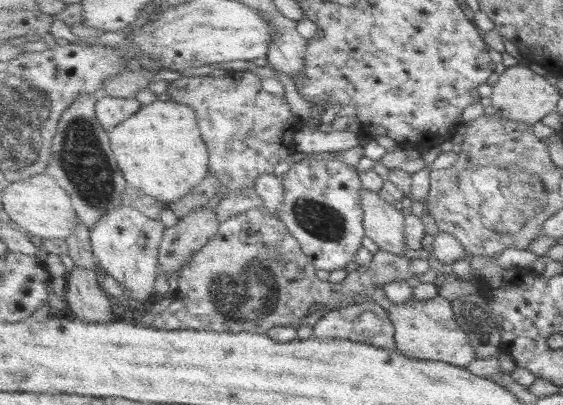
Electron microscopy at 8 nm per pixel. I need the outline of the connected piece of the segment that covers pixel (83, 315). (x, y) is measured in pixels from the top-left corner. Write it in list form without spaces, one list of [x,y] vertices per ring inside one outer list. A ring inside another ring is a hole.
[[[74,266],[66,285],[66,302],[74,318],[82,322],[106,323],[115,320],[114,304],[98,282],[94,267]]]

